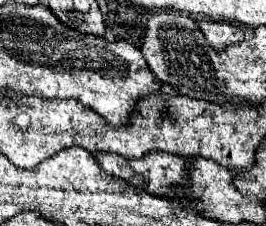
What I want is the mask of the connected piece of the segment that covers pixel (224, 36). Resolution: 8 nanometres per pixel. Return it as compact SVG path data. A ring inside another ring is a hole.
M200 21L200 29L208 43L218 51L244 39L244 27L234 21Z

